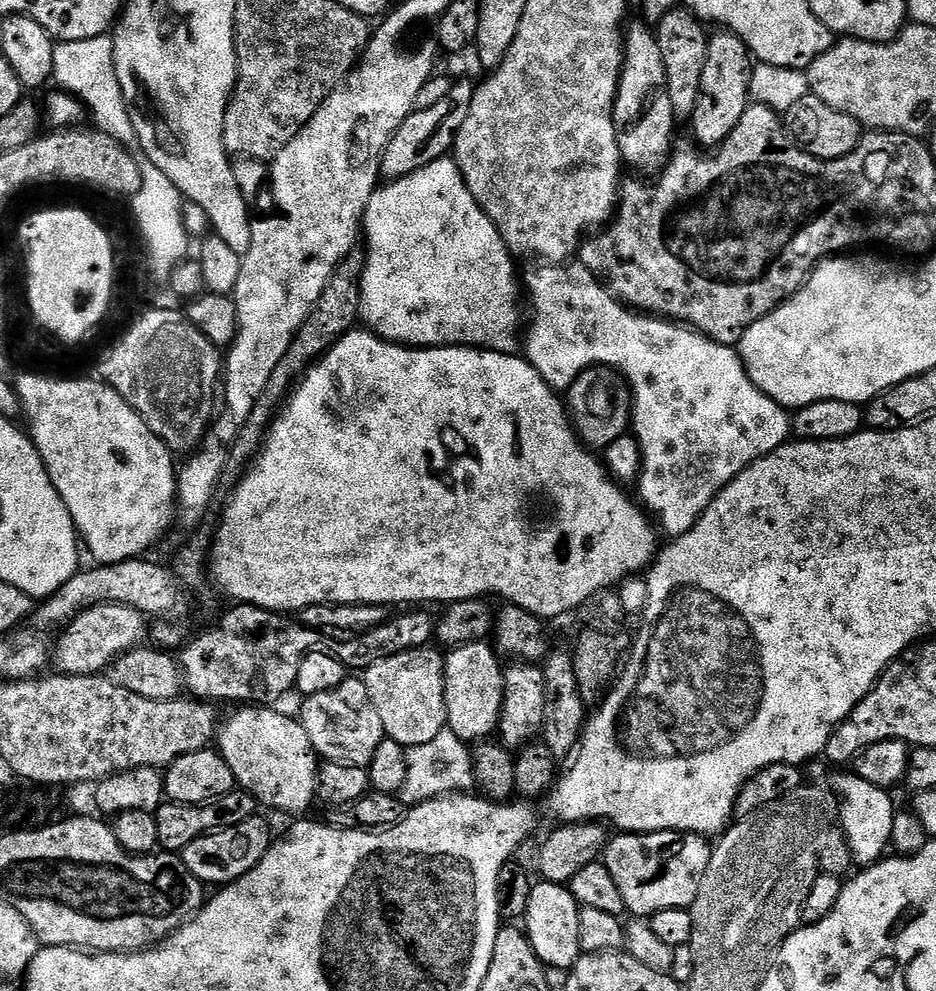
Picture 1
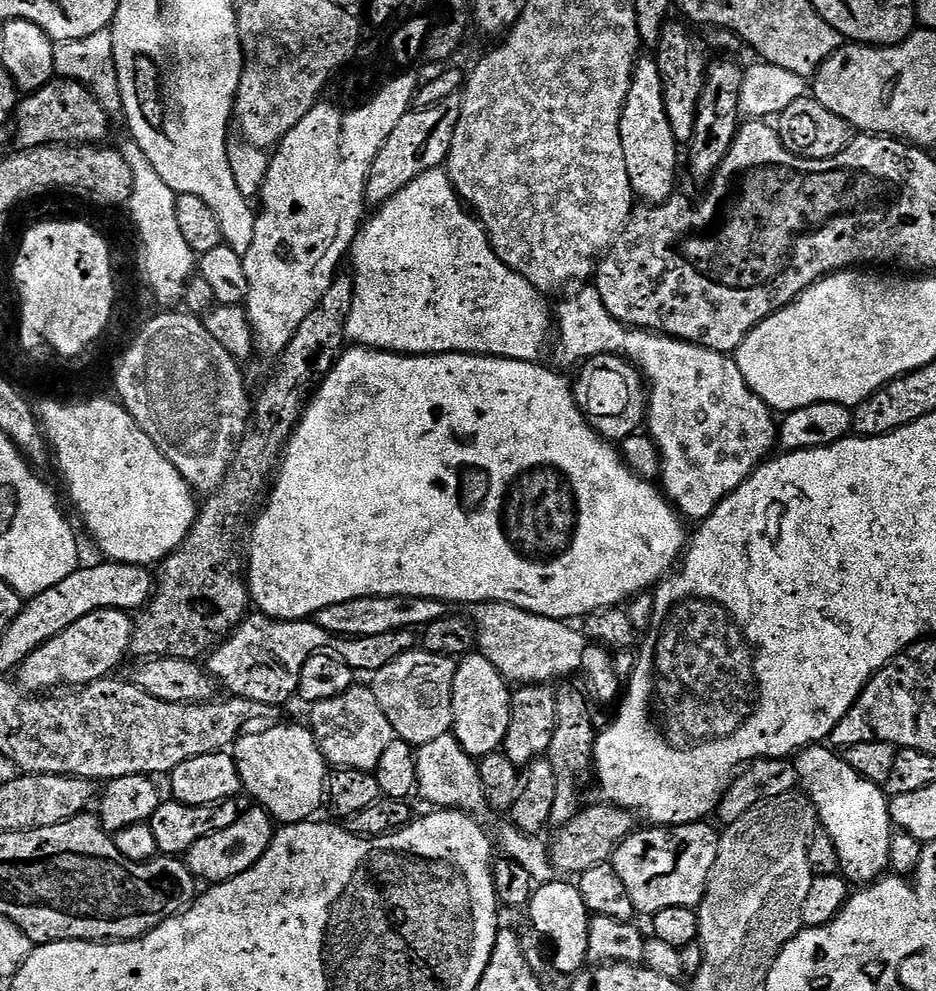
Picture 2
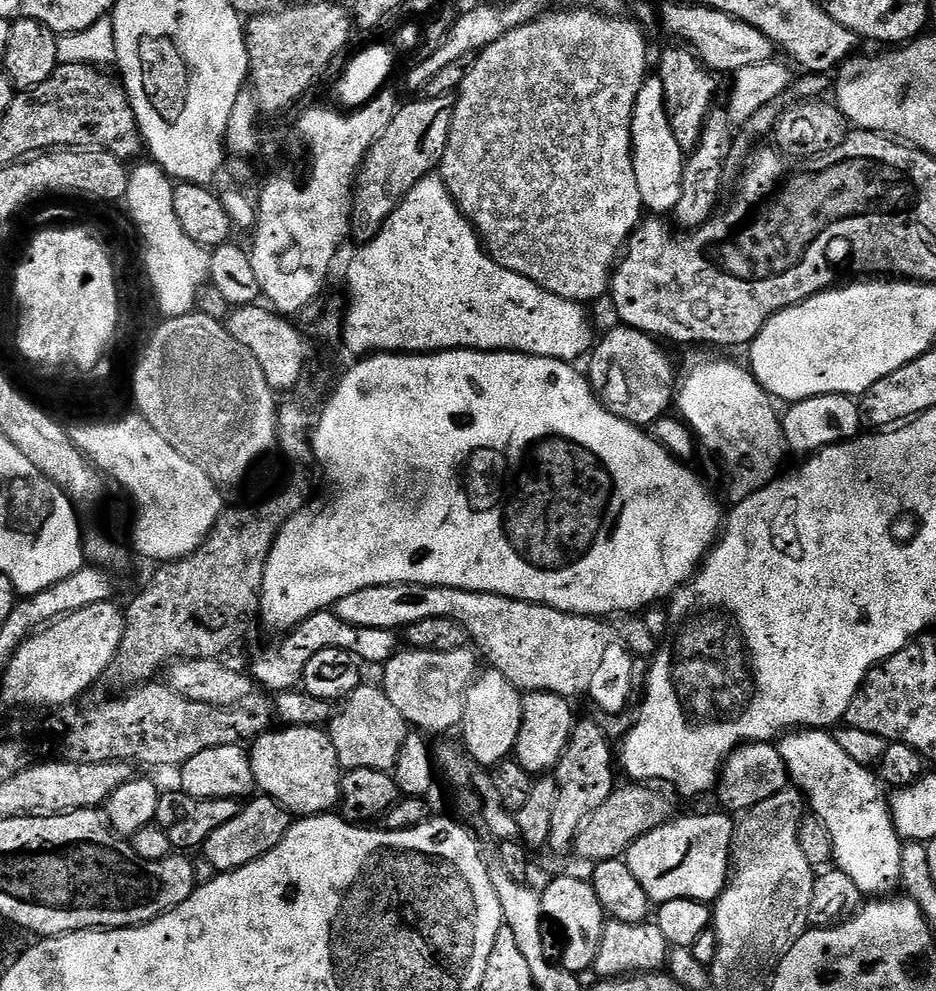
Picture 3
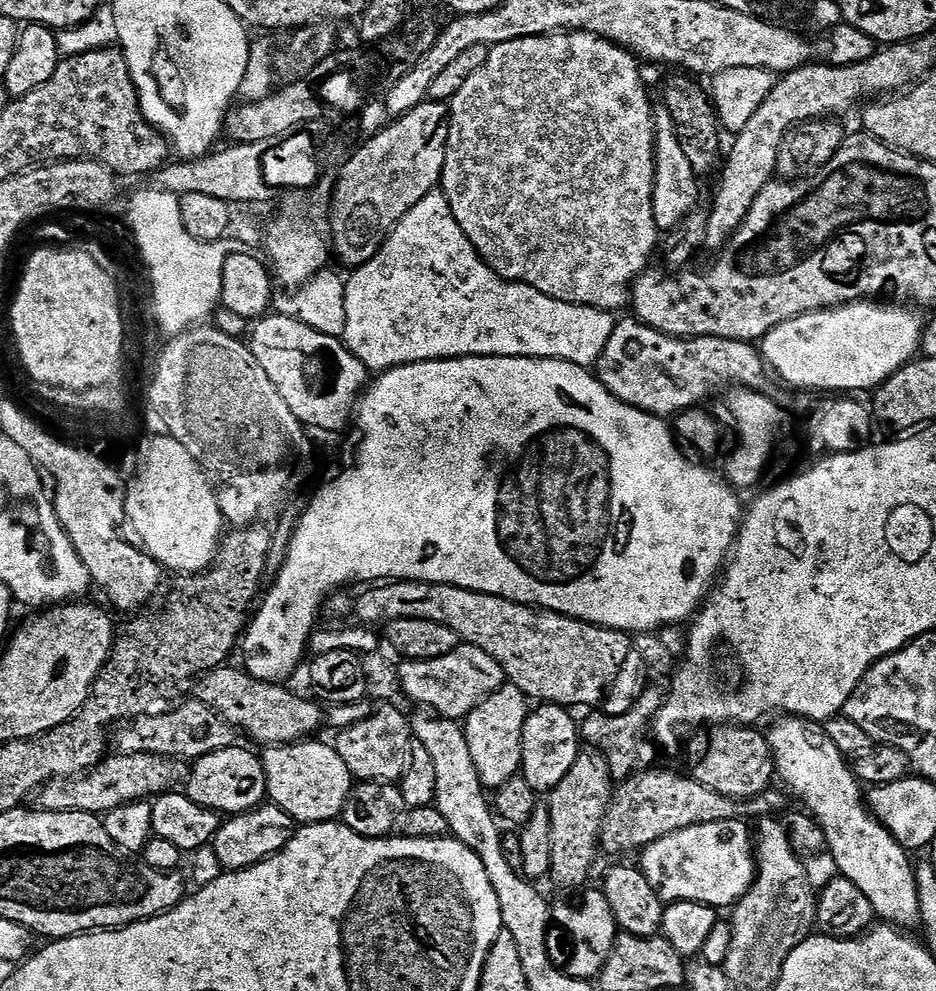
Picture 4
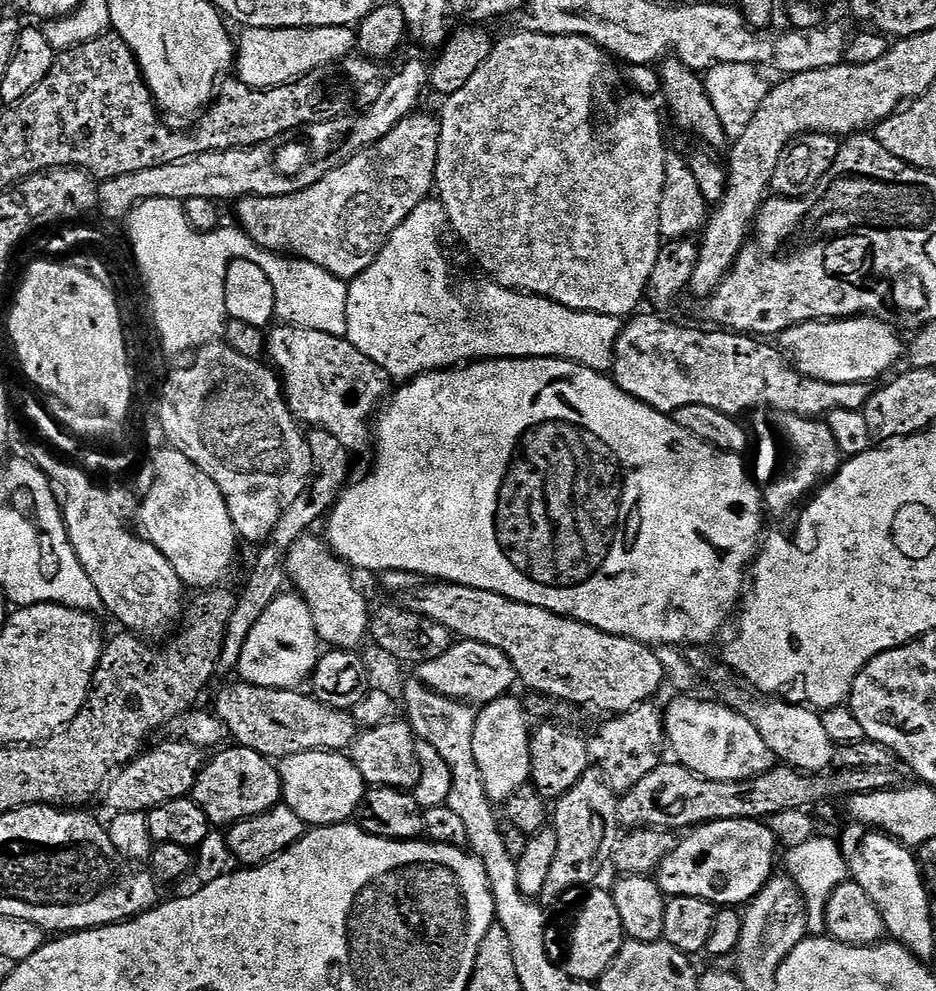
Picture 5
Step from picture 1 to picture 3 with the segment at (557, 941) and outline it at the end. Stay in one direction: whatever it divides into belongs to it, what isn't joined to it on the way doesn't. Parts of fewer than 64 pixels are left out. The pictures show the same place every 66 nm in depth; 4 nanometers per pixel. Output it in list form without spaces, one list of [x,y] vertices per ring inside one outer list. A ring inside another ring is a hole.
[[[560,874],[549,879],[549,884],[542,888],[540,901],[544,907],[544,915],[564,931],[568,945],[564,948],[562,967],[573,974],[583,974],[591,969],[598,958],[598,946],[602,946],[606,917],[602,902],[598,902],[598,894],[592,889],[587,879],[580,879],[569,874]]]

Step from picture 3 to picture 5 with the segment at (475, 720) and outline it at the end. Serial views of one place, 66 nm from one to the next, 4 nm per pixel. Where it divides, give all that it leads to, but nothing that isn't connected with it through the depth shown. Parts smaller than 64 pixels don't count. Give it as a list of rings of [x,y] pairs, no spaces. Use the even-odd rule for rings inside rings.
[[[509,694],[494,702],[483,705],[476,712],[474,726],[474,762],[478,762],[478,774],[482,774],[482,786],[486,786],[486,794],[493,802],[503,802],[514,794],[514,790],[522,790],[532,779],[532,763],[530,762],[530,727],[529,713],[525,705]]]

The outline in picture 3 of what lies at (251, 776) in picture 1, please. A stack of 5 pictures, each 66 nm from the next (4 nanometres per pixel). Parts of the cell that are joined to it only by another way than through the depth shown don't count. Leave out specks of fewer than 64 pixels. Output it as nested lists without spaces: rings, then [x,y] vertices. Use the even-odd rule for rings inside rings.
[[[284,726],[281,729],[281,732],[265,731],[251,741],[250,755],[257,789],[274,802],[278,802],[296,818],[331,813],[340,802],[340,777],[342,775],[340,759],[334,750],[332,739],[328,737],[327,731],[320,726]]]

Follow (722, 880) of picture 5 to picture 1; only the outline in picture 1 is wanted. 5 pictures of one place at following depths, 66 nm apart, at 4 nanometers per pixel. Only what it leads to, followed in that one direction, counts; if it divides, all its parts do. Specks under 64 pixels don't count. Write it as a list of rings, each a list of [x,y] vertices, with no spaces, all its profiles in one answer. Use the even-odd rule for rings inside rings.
[[[641,832],[639,834],[616,834],[608,841],[608,847],[602,853],[602,862],[610,870],[610,874],[614,877],[614,882],[618,885],[618,890],[622,893],[624,907],[633,917],[650,918],[656,912],[662,910],[670,910],[671,908],[687,908],[691,909],[694,898],[698,894],[698,886],[702,882],[702,878],[706,874],[706,866],[710,866],[710,858],[712,857],[713,845],[709,843],[705,837],[695,836],[693,832]]]

